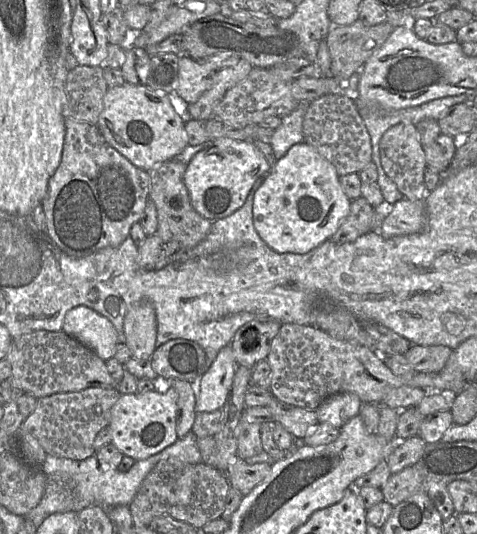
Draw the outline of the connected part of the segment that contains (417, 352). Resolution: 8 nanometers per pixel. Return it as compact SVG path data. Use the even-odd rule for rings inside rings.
M412 345L405 354L417 373L437 373L443 369L452 349L444 345Z

